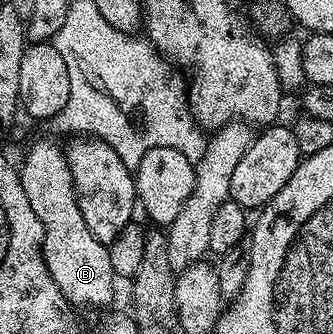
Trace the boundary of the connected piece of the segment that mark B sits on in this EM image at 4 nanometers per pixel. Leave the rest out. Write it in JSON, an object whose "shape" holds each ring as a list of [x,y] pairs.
{"shape":[[[38,142],[26,154],[26,163],[20,166],[24,192],[32,212],[40,216],[44,228],[42,255],[48,264],[56,288],[65,296],[71,307],[106,306],[114,298],[116,277],[109,259],[107,243],[96,240],[80,216],[78,194],[74,190],[74,181],[66,151],[54,142]]]}

